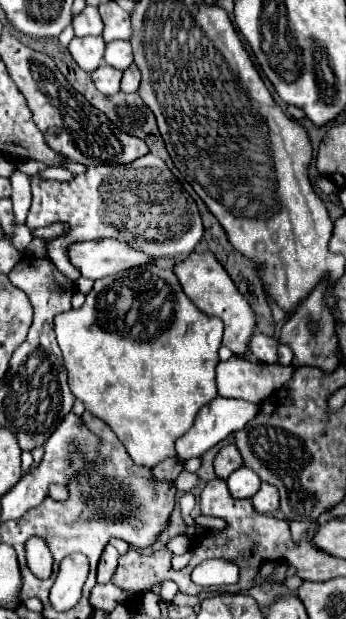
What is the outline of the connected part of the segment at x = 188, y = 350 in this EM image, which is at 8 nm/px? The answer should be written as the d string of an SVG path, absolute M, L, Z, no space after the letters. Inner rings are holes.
M107 279L96 280L82 308L62 312L54 318L56 340L64 356L72 394L84 402L88 412L102 418L114 430L136 464L154 468L166 458L176 458L174 442L192 428L198 410L218 396L214 370L220 362L218 348L222 346L224 326L222 320L200 312L184 292L174 292L174 320L156 340L140 342L118 332L102 332L98 328L98 296L102 296L107 285Z

